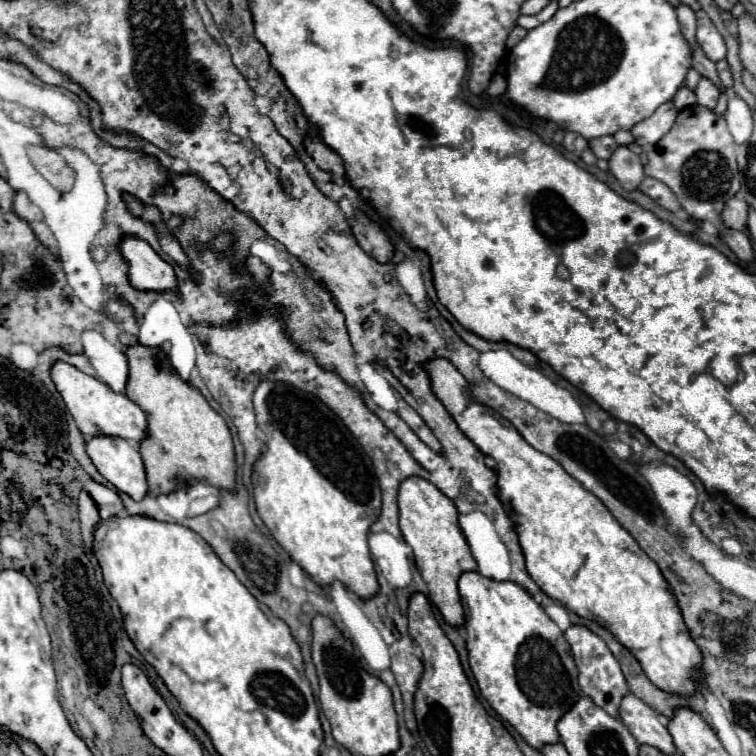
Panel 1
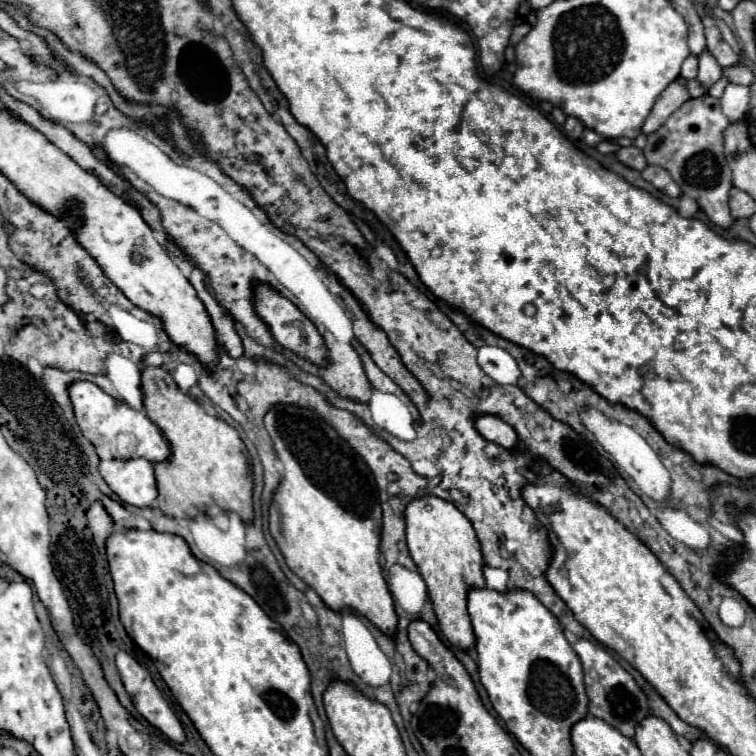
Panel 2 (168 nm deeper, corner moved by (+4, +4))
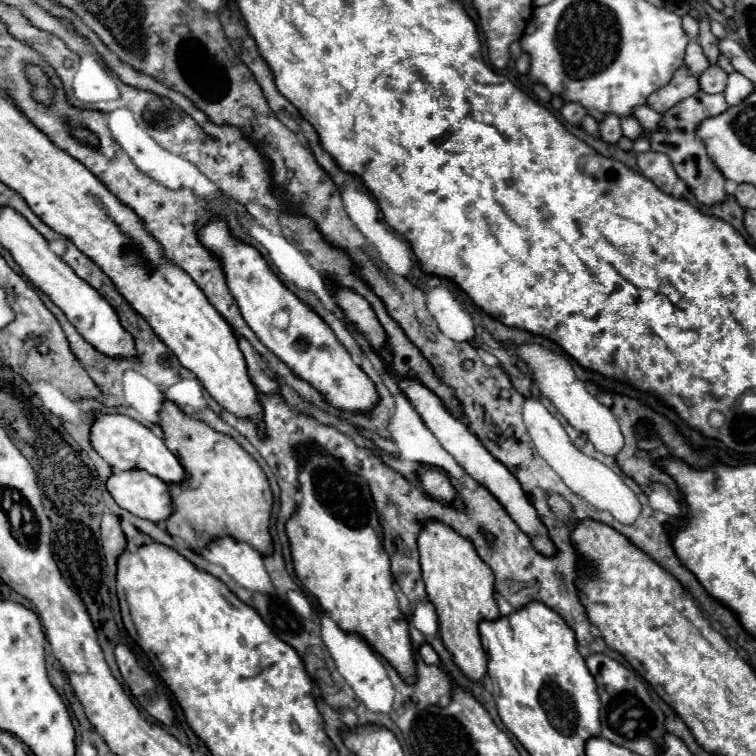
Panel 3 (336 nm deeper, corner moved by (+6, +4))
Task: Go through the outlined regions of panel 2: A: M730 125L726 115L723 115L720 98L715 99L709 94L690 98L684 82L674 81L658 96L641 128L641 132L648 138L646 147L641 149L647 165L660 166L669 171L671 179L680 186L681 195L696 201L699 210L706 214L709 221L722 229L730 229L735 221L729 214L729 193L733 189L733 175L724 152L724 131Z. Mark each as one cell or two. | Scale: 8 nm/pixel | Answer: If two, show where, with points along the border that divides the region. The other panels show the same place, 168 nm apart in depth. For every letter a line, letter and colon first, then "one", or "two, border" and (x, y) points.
A: two, border (690, 98), (652, 133), (647, 135)

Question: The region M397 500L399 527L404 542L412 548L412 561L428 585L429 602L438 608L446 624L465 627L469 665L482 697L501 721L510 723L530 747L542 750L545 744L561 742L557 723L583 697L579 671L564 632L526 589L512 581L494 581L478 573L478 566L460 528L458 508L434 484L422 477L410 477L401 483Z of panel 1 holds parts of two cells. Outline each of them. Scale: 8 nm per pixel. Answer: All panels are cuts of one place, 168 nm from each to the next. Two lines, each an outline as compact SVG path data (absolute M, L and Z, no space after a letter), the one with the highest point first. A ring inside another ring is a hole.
M415 476L401 483L397 500L399 527L404 542L412 548L412 561L428 585L429 602L438 608L446 624L452 627L465 625L458 580L464 573L478 572L478 566L461 531L458 508L430 481Z
M468 572L458 580L458 589L464 606L469 665L482 697L501 721L510 723L530 747L542 750L545 744L561 742L557 723L583 697L579 671L564 632L526 589L512 581L494 581L478 572Z

